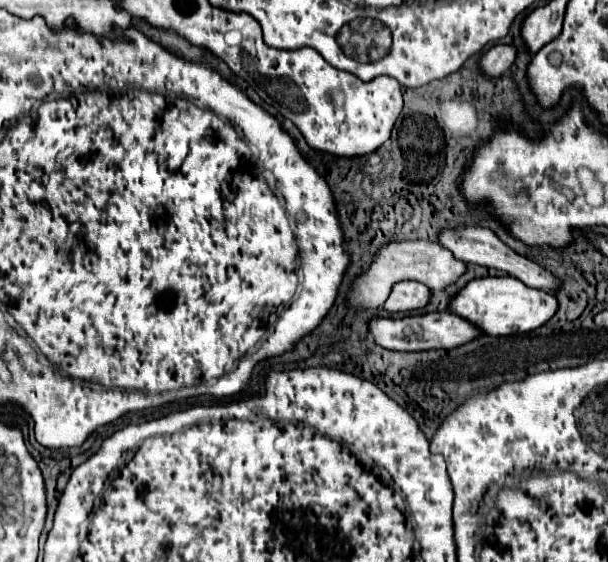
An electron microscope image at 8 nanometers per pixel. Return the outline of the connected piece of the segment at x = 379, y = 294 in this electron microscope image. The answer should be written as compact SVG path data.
M427 240L387 242L377 250L371 266L365 268L353 280L353 284L347 292L347 308L355 310L355 312L359 312L359 310L377 312L383 306L383 302L387 300L389 290L395 282L415 280L415 282L425 284L431 290L443 290L445 286L453 284L463 272L465 272L465 264L461 260L455 260L453 254L437 242L427 242Z

